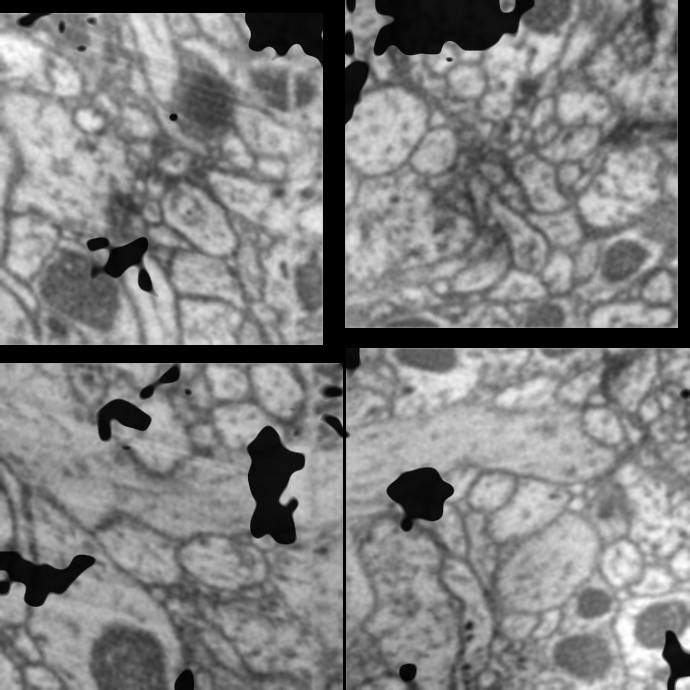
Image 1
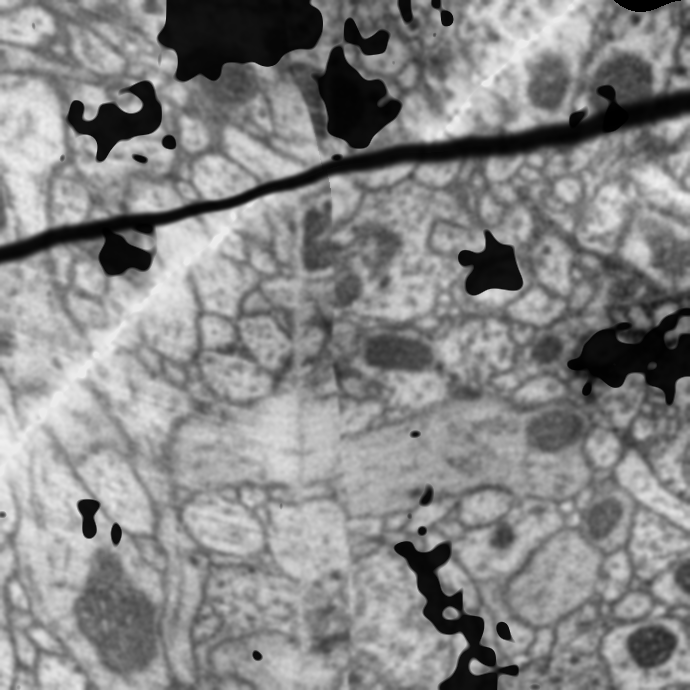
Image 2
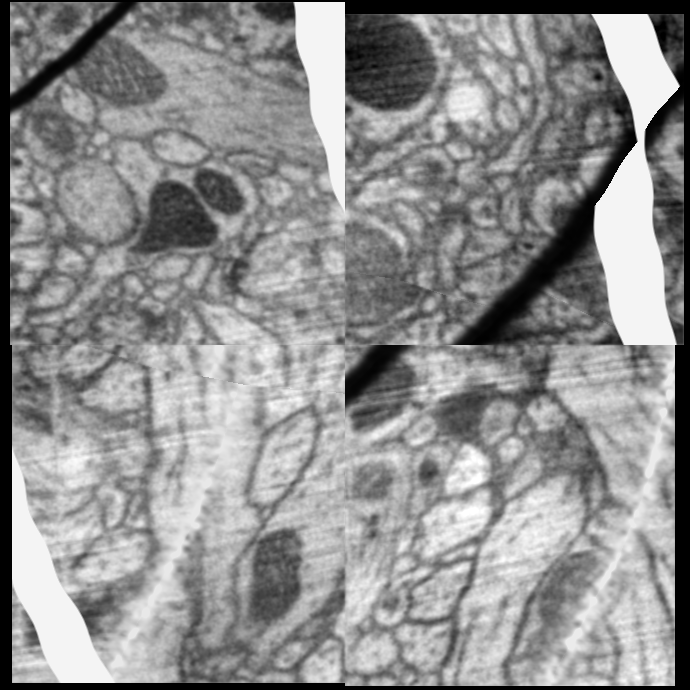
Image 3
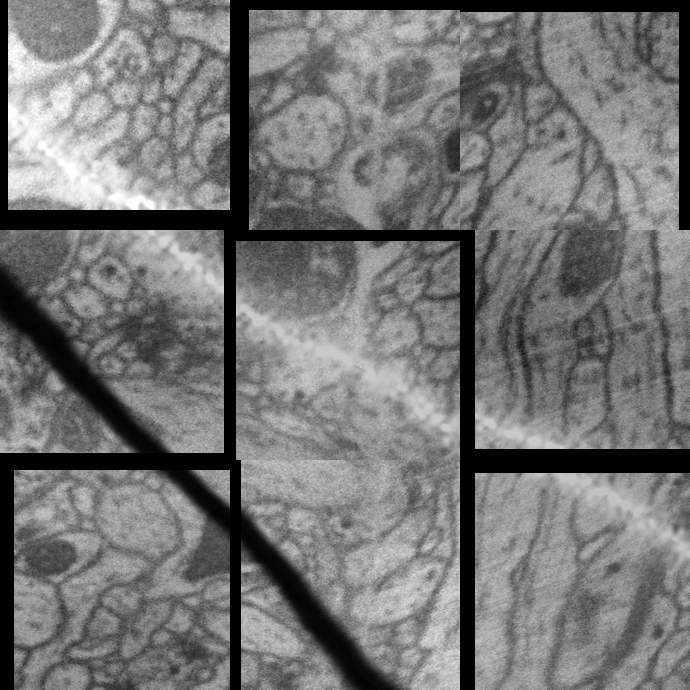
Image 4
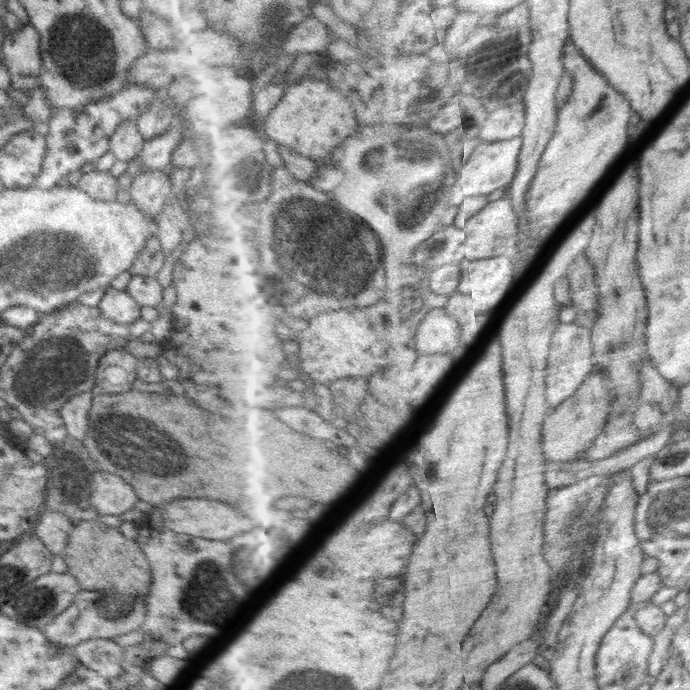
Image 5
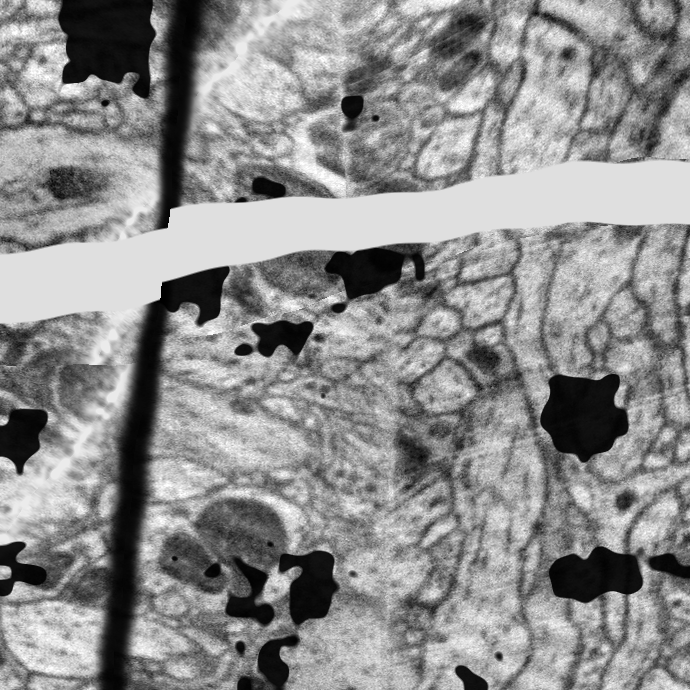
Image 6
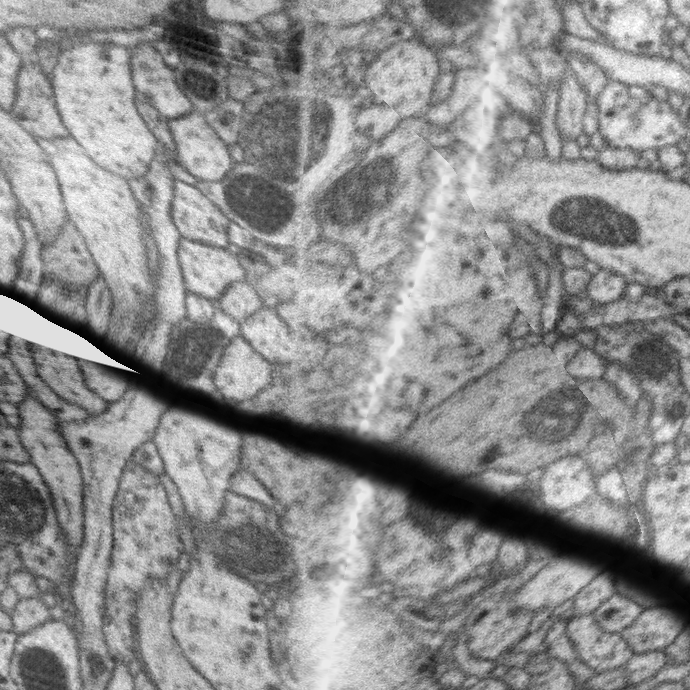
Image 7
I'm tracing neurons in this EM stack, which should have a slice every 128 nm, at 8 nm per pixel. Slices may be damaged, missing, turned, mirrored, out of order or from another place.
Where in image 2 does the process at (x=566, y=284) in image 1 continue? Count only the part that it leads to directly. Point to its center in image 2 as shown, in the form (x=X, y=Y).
(x=552, y=255)

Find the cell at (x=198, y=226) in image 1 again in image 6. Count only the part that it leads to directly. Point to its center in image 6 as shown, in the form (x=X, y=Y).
(x=453, y=147)

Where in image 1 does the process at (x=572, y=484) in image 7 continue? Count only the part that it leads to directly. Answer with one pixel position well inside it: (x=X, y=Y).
(x=599, y=423)

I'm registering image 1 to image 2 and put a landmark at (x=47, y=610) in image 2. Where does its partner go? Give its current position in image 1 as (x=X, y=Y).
(x=58, y=650)

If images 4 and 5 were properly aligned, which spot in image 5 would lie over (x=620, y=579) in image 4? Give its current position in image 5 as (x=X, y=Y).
(x=590, y=516)

